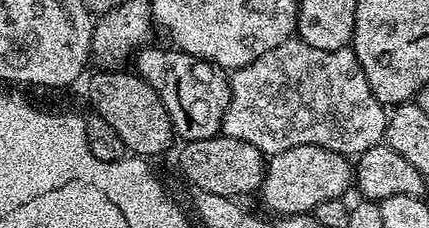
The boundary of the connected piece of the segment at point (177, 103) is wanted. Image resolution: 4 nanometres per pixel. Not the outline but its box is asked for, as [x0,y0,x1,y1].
[134,46,232,142]

